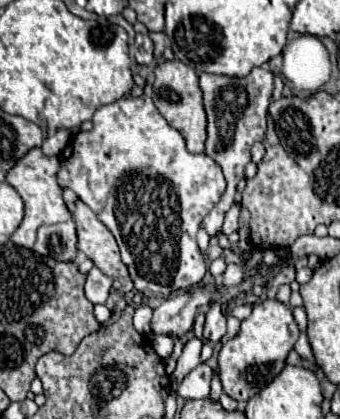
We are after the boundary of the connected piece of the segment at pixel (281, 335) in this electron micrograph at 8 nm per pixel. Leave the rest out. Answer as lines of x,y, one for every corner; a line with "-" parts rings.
266,299
254,305
250,317
240,323
238,335
228,339
218,355
218,373
224,393
236,401
248,401
262,391
284,369
286,357
292,351
298,335
298,325
288,305
280,303
278,299

